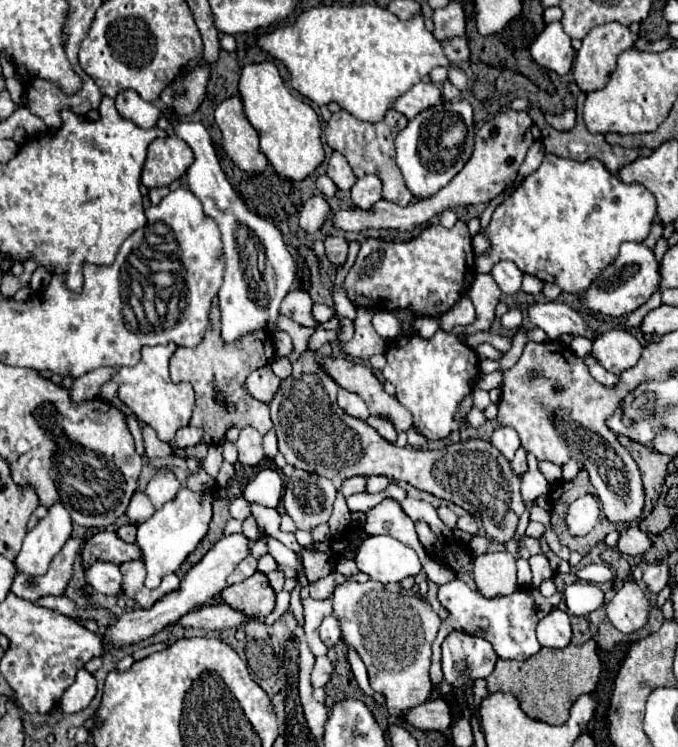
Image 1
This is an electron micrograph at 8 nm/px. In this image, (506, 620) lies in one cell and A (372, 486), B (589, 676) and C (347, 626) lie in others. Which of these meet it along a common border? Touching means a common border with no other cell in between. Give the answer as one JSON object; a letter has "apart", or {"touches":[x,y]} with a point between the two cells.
{"A":"apart","B":{"touches":[520,660]},"C":{"touches":[431,655]}}

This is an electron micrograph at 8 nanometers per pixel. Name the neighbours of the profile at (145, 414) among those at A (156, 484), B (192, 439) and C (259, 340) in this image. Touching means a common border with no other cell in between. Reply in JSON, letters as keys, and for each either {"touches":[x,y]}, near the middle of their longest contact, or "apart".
{"A":"apart","B":{"touches":[178,430]},"C":{"touches":[180,382]}}

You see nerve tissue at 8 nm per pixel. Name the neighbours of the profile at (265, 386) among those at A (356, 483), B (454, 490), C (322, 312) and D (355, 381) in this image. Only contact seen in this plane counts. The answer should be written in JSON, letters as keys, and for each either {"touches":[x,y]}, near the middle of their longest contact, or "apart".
{"A":"apart","B":{"touches":[276,392]},"C":"apart","D":"apart"}

